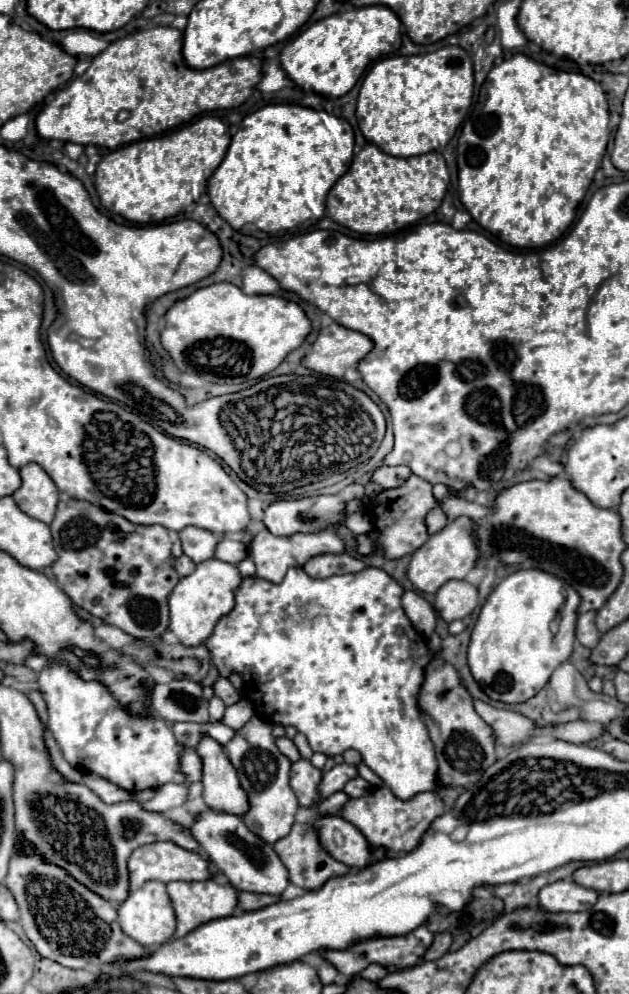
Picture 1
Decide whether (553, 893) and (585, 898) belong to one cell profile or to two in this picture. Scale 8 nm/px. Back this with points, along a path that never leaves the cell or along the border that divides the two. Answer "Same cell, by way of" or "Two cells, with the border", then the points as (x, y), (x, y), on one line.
Same cell, by way of (572, 887)

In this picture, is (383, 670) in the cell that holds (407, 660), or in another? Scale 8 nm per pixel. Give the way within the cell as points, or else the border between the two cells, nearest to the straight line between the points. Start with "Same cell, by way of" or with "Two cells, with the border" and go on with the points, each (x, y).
Same cell, by way of (408, 663)

